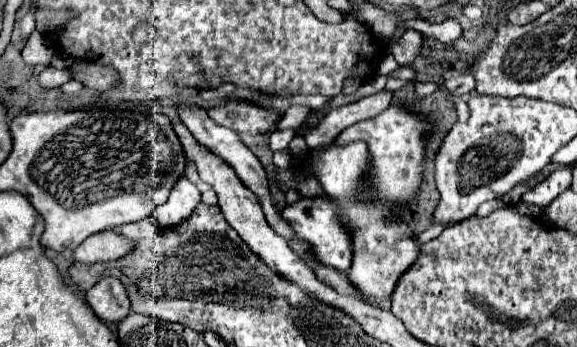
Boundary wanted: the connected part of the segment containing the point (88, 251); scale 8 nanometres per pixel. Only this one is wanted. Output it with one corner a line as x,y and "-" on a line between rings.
101,231
91,237
87,237
77,249
73,249
73,263
101,263
101,261
113,261
123,257
131,249
131,243
113,233
113,231

